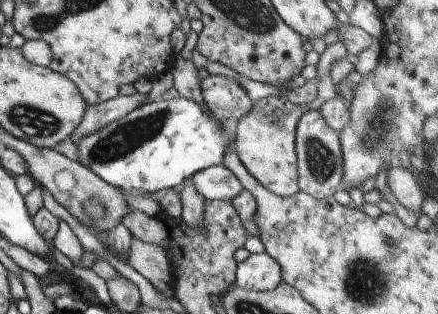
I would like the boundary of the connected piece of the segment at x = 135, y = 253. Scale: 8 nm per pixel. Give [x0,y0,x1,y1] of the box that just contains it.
[127,236,173,297]

